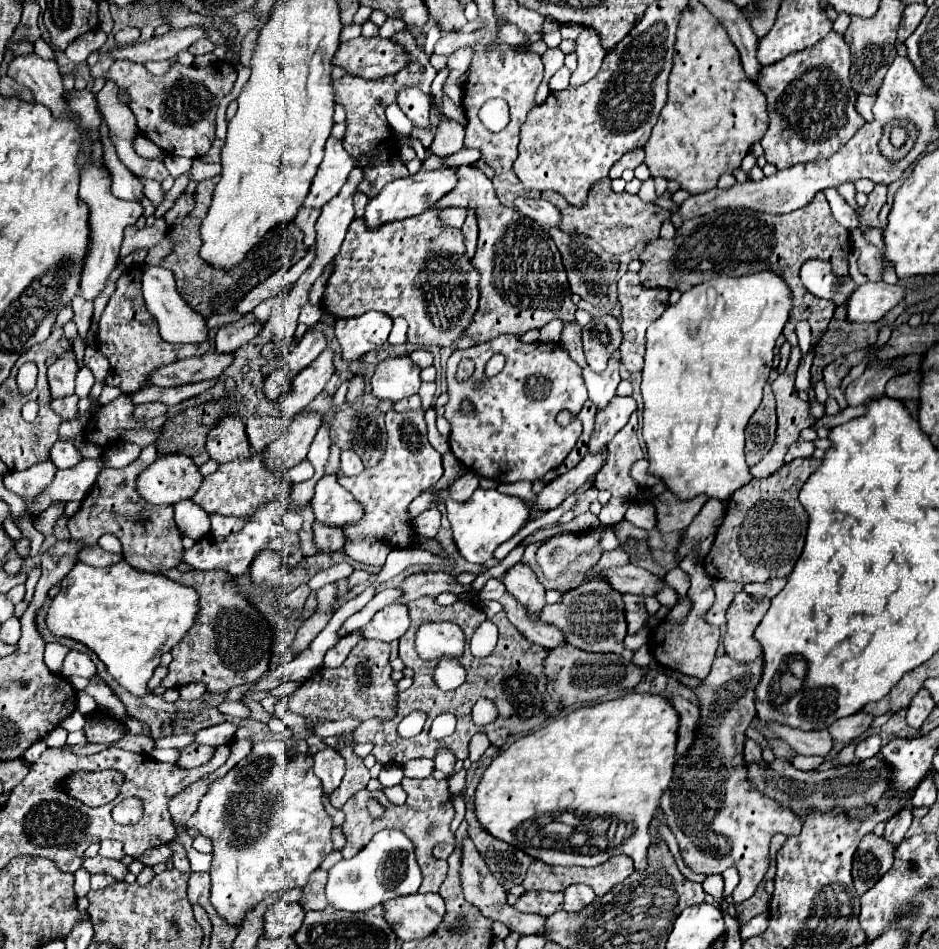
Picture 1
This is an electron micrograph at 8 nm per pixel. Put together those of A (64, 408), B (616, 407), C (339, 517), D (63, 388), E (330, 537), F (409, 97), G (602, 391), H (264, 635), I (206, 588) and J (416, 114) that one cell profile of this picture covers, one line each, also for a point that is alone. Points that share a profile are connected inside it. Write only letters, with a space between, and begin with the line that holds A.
A
B
C
D
E
F J
G
H I

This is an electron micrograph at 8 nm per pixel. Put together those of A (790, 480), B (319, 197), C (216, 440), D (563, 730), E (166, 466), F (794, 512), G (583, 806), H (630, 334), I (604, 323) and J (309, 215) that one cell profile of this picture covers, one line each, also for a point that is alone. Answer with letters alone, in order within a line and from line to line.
A F
B
C
D G
E
H
I
J

